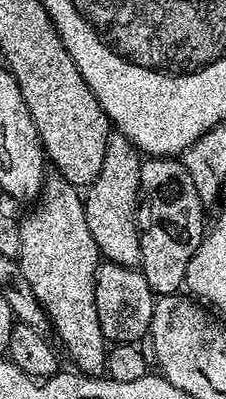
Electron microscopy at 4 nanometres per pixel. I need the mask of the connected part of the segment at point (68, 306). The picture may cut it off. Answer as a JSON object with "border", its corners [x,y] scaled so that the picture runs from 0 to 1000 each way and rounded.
{"border":[[[217,444],[181,461],[173,504],[150,506],[142,519],[146,529],[119,531],[111,549],[88,551],[84,657],[102,674],[102,694],[119,694],[173,764],[190,764],[230,837],[252,837],[248,857],[279,880],[288,867],[283,887],[296,900],[305,887],[310,905],[327,910],[310,912],[354,937],[442,942],[465,927],[473,852],[456,825],[438,825],[438,784],[420,774],[420,694],[451,647],[447,627],[420,614],[420,594],[403,594],[403,574],[385,574],[385,534],[363,481],[288,449]]]}

